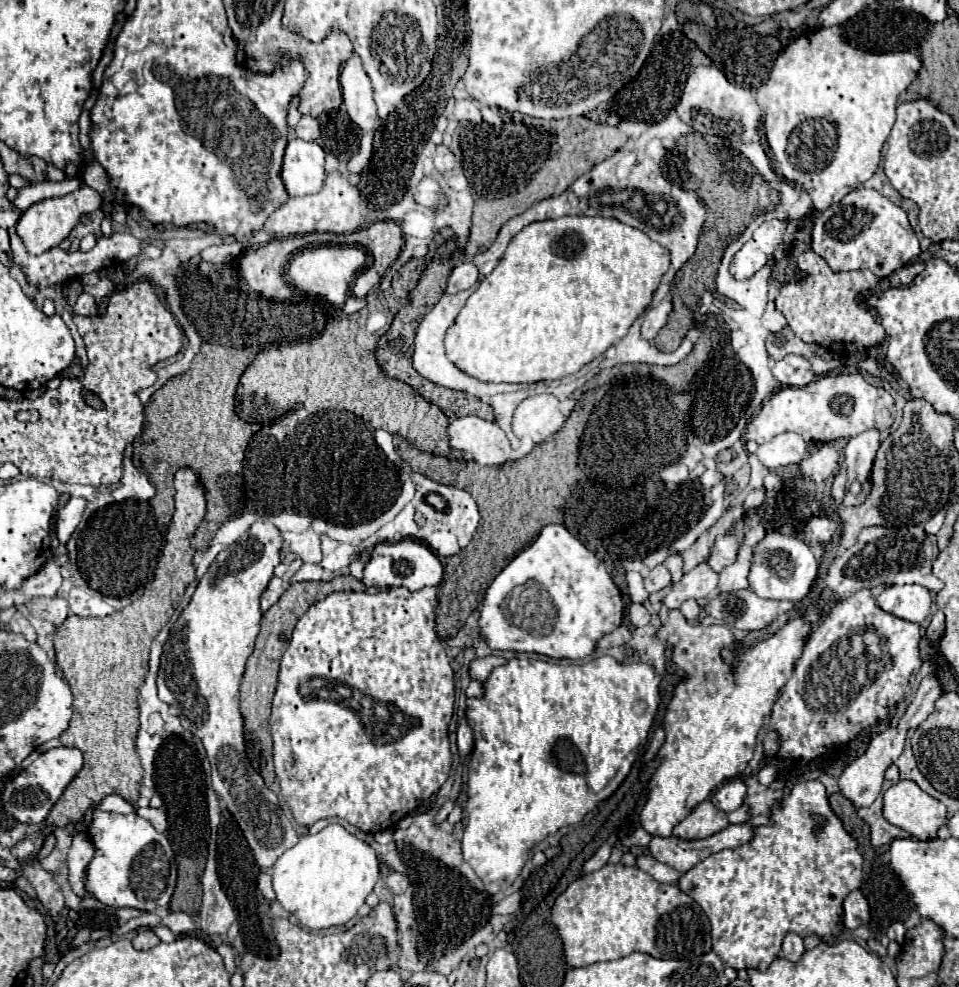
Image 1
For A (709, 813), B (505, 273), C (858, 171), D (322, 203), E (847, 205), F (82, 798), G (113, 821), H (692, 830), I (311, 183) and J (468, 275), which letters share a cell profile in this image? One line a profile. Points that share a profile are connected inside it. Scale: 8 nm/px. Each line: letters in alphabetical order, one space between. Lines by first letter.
A H
B
C
D
E
F
G
I
J

